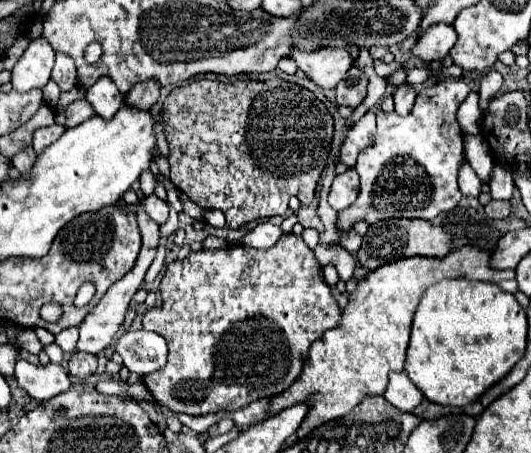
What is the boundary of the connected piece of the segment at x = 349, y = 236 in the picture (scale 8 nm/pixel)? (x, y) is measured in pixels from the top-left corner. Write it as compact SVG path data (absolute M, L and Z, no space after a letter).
M351 229L351 231L339 231L339 243L341 243L347 251L355 253L355 251L361 247L361 235L357 235L353 229Z

